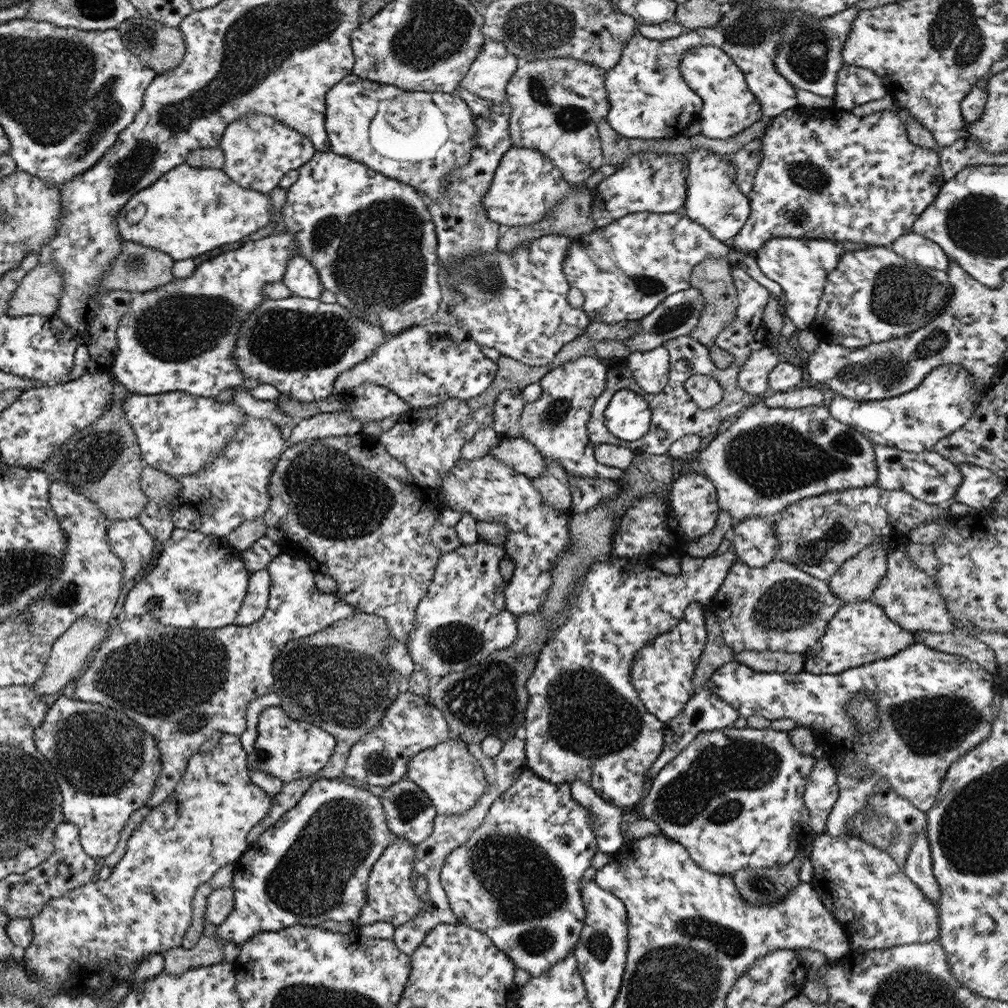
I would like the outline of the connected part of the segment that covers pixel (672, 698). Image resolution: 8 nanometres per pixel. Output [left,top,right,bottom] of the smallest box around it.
[630,601,708,724]

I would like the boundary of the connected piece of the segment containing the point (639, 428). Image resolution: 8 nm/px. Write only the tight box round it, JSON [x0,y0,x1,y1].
[606,389,650,442]

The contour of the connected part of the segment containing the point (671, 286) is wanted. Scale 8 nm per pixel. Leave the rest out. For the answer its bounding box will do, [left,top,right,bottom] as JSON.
[563,212,730,322]

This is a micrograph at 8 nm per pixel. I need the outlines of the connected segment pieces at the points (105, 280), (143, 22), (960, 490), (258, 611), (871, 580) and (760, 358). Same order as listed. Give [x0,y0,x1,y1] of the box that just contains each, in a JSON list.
[[100,239,175,295],[117,15,186,75],[952,464,1006,509],[233,569,271,626],[829,544,887,602],[738,345,786,397]]

